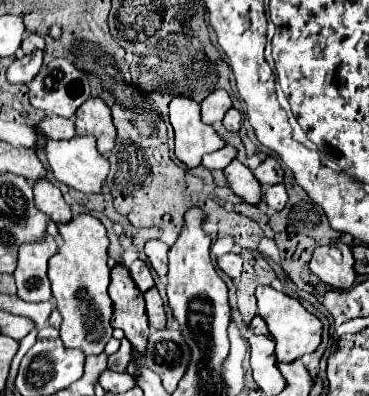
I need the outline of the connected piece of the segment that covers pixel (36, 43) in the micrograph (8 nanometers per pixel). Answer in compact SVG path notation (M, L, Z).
M28 34L22 42L22 52L30 54L34 50L44 50L44 38L38 36L38 34Z

